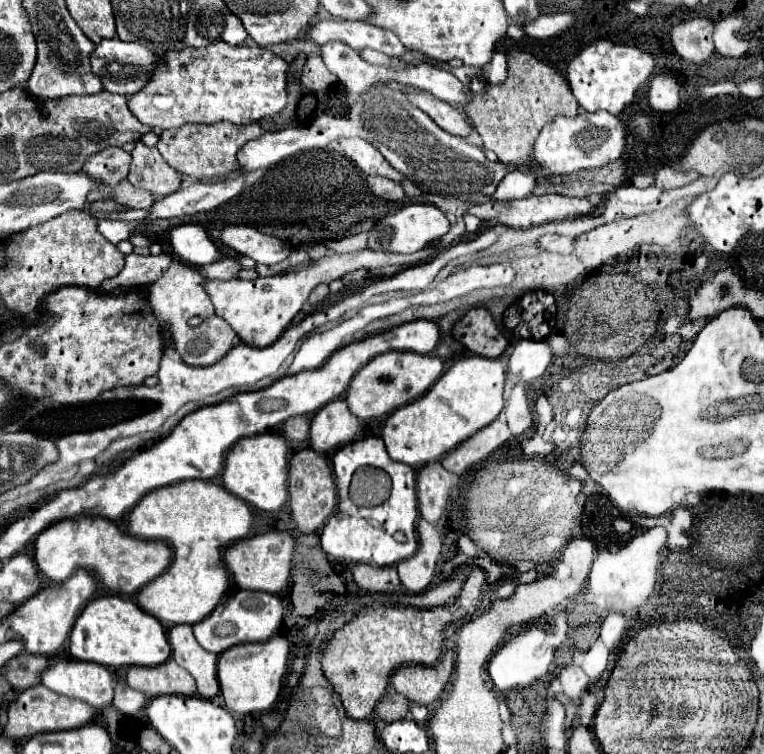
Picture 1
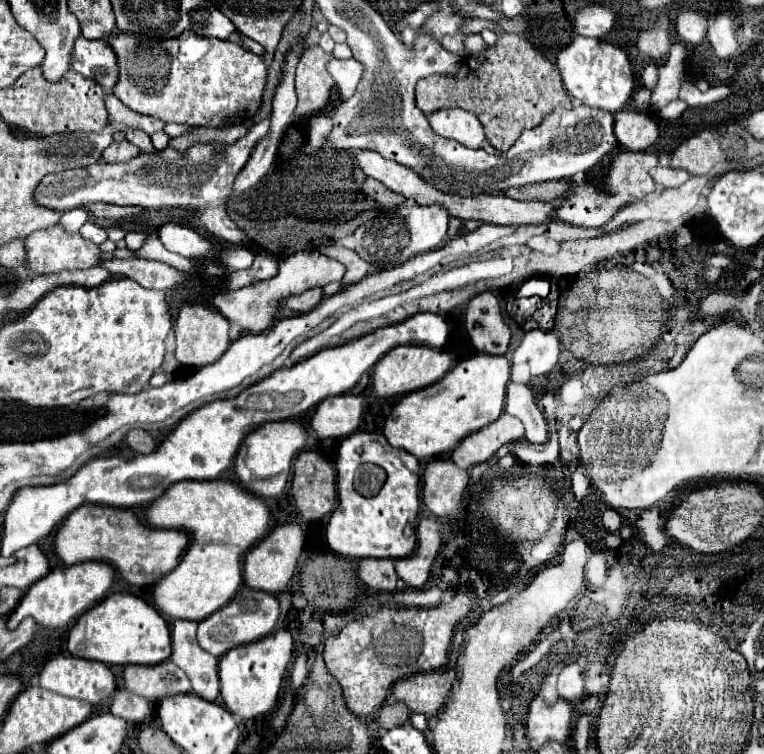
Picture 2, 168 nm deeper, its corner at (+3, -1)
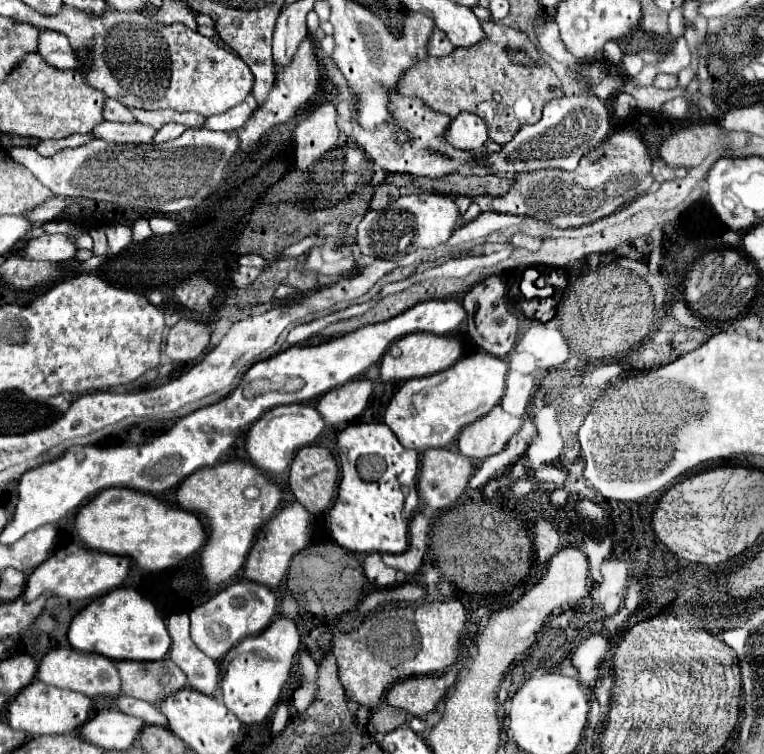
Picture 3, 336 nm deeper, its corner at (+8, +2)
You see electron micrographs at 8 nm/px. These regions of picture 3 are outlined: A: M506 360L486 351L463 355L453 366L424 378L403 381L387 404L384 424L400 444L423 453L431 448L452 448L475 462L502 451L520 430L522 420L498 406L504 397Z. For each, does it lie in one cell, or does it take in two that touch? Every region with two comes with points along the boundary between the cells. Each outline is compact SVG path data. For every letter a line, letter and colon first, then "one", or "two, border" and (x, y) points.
A: two, border (497, 406), (467, 425), (458, 434), (455, 444)

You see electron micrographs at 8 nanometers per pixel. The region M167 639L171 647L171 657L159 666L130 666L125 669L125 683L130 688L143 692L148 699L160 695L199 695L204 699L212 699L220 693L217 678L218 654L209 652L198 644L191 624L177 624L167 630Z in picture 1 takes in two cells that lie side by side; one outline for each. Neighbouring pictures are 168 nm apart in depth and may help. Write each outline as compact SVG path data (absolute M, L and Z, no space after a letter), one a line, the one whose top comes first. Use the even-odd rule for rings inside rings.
M177 624L167 630L171 658L194 678L197 695L212 699L220 693L217 678L218 654L198 644L191 624Z
M171 657L159 666L130 666L125 672L128 672L123 676L125 683L133 690L143 692L148 699L160 695L197 695L194 678Z

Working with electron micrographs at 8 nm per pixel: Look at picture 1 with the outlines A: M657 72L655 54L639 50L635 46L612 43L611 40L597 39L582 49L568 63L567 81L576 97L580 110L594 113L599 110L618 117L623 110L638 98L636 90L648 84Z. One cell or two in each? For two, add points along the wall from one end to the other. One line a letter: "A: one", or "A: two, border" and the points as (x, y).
A: one

